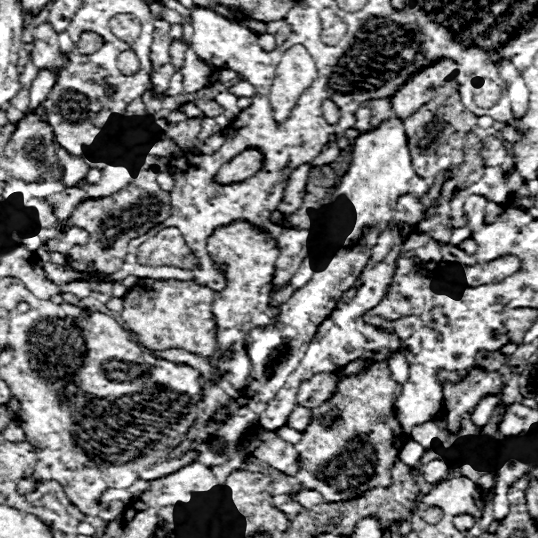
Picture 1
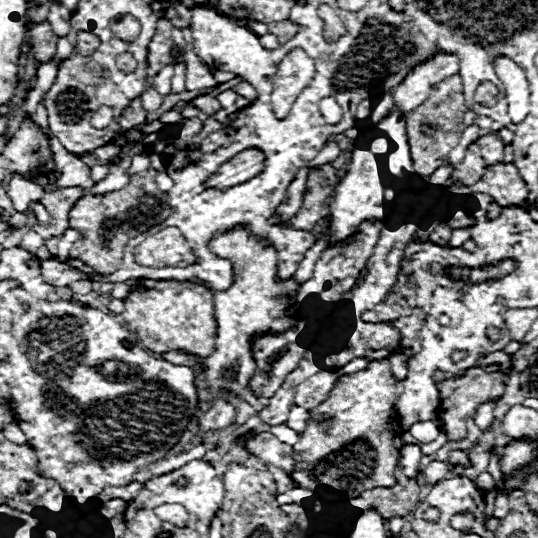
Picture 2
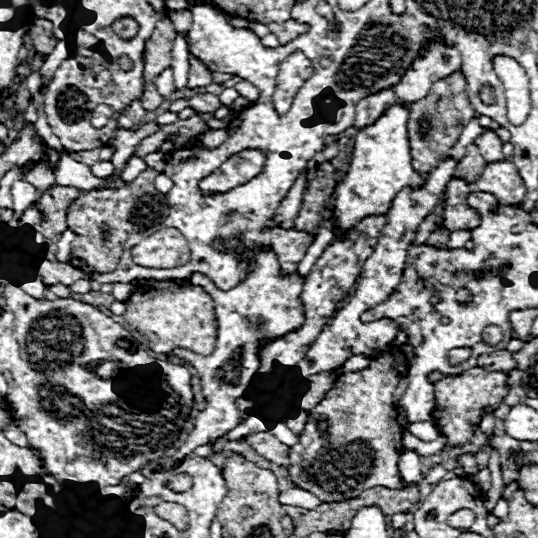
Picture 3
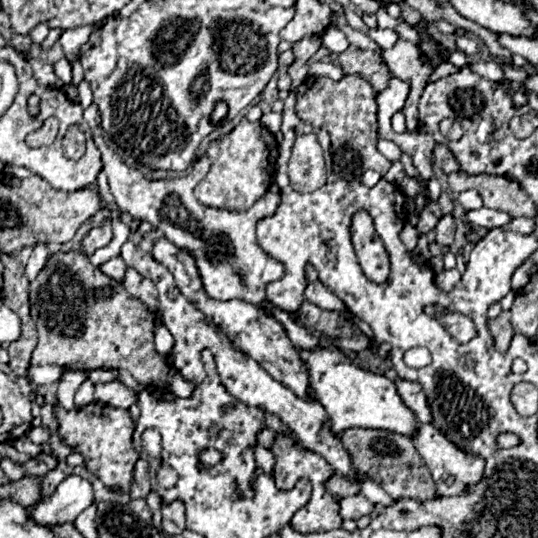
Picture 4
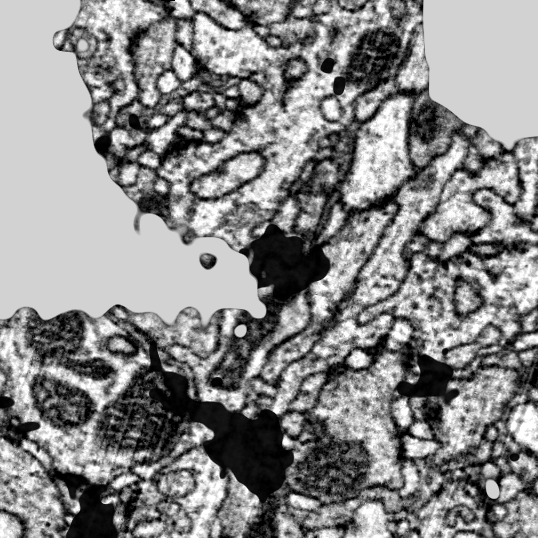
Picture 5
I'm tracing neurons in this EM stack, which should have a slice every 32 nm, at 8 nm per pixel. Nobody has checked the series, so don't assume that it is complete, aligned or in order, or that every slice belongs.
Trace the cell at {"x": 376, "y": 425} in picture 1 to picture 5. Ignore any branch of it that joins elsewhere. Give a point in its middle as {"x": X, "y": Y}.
{"x": 350, "y": 442}

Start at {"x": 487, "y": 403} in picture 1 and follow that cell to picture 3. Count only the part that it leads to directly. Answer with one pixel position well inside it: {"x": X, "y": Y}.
{"x": 488, "y": 421}

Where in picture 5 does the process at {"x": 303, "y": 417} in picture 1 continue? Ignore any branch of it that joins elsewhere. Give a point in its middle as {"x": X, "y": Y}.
{"x": 293, "y": 423}

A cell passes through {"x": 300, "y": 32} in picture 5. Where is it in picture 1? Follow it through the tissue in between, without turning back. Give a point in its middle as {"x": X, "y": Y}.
{"x": 280, "y": 30}

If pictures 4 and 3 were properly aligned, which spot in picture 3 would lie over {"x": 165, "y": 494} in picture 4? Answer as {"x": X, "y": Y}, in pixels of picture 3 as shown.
{"x": 508, "y": 334}

